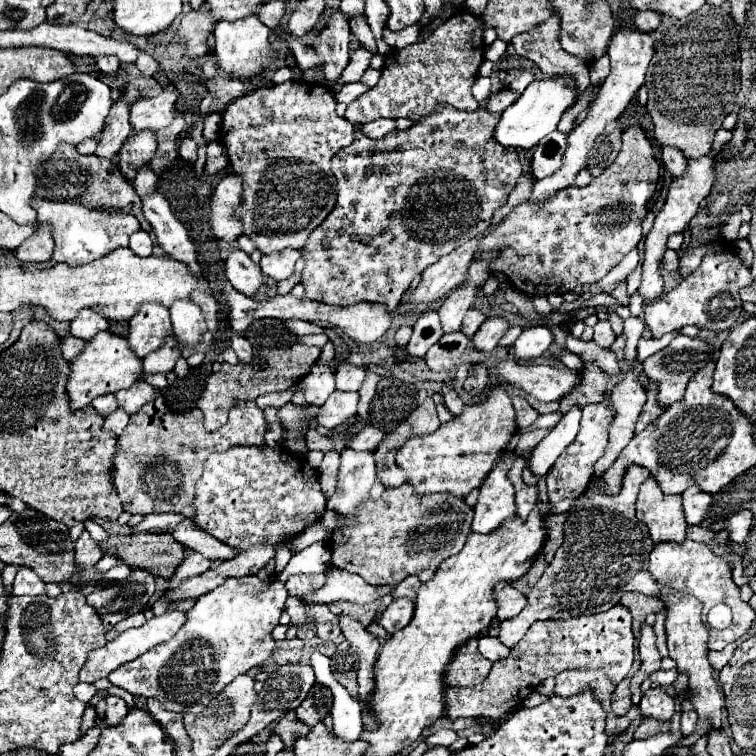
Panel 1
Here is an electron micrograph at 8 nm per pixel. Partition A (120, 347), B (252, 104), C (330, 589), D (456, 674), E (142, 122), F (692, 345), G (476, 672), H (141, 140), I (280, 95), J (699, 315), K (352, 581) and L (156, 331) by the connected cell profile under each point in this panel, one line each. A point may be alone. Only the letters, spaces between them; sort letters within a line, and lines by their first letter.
A
B I
C K
D G
E
F
H
J
L

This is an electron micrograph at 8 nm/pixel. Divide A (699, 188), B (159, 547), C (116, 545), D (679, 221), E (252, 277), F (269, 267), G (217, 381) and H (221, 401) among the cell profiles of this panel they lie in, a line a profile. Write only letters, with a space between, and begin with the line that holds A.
A D
B C
E
F
G H

